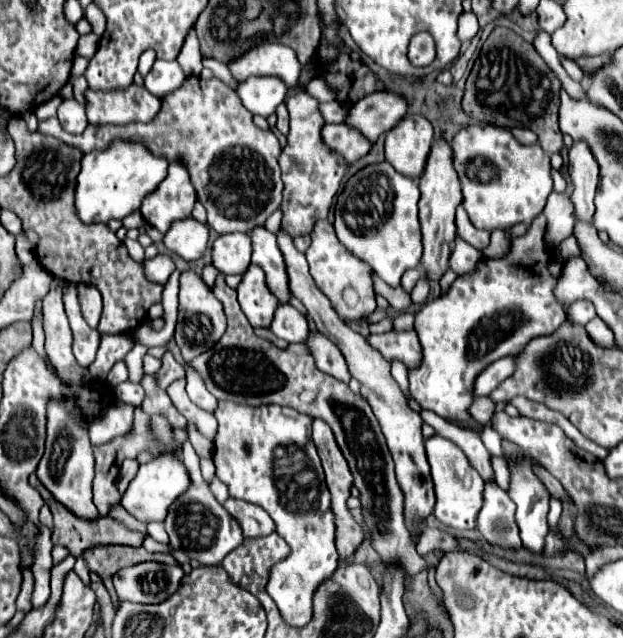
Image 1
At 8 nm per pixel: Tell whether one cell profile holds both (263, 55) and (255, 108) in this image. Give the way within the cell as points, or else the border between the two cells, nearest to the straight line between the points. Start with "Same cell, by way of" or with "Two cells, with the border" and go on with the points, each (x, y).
Two cells, with the border (238, 82), (243, 82), (252, 76), (275, 76), (282, 79), (287, 84), (287, 87), (290, 87), (290, 91)

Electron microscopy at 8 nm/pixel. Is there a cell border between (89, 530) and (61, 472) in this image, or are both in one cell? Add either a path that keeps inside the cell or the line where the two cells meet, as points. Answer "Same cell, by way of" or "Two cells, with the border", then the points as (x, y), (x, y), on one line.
Two cells, with the border (36, 472), (39, 481), (43, 483), (47, 491), (61, 505), (64, 505), (71, 511), (73, 515), (84, 520), (98, 520), (100, 516)

